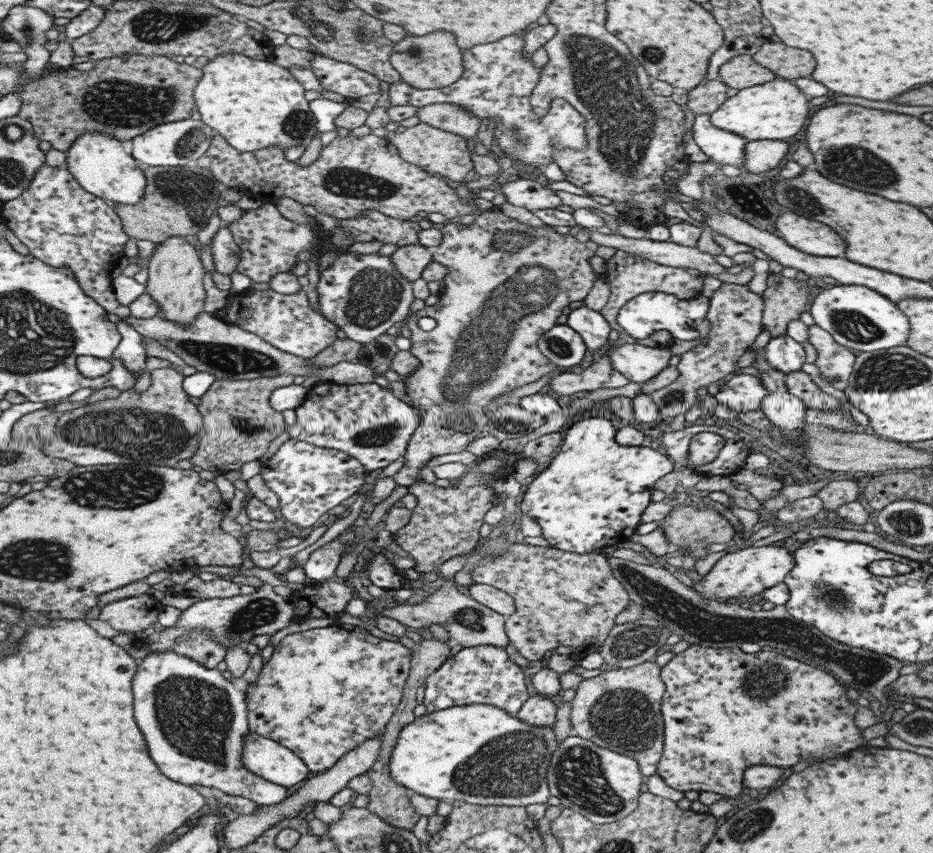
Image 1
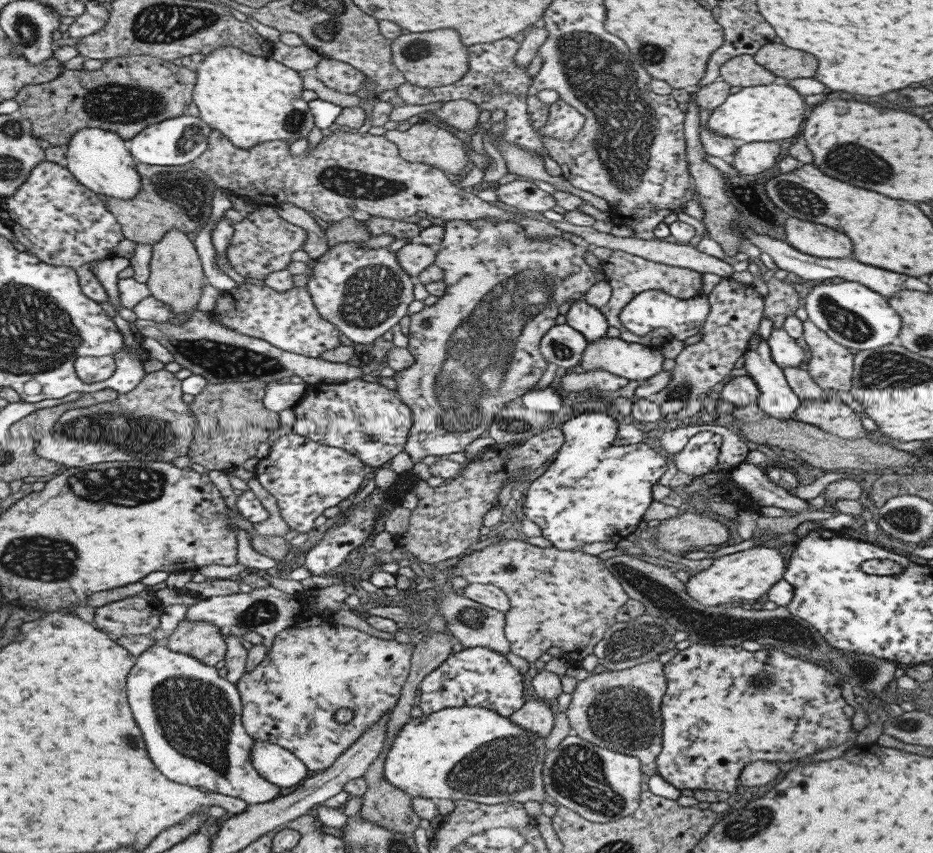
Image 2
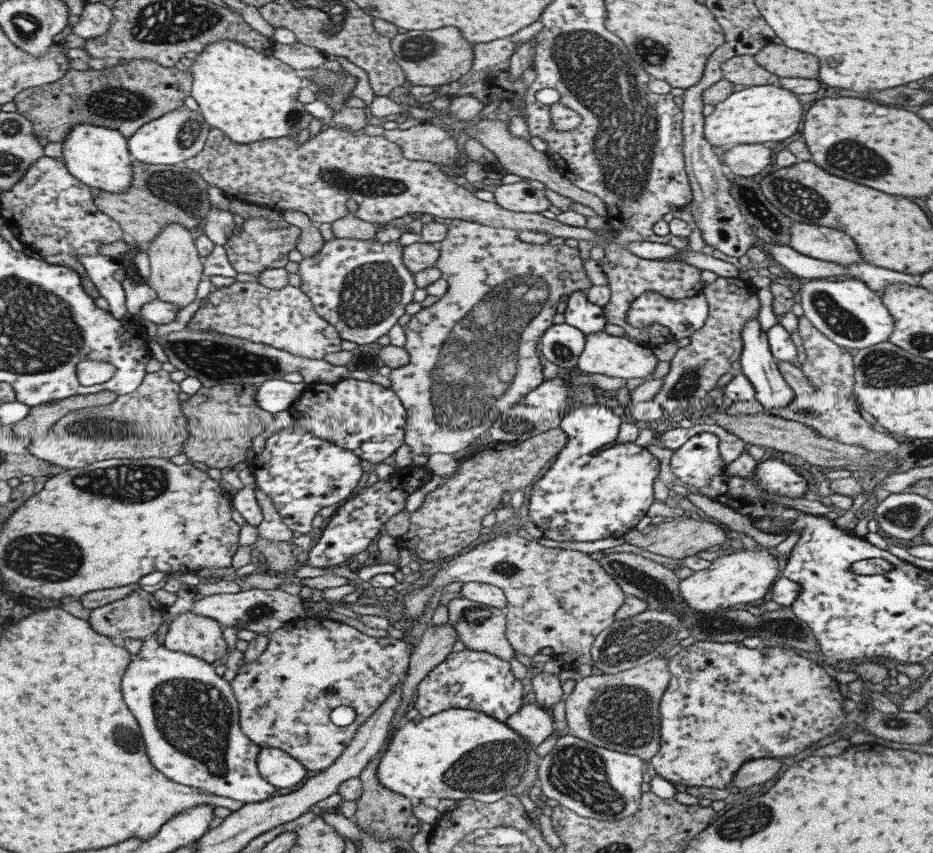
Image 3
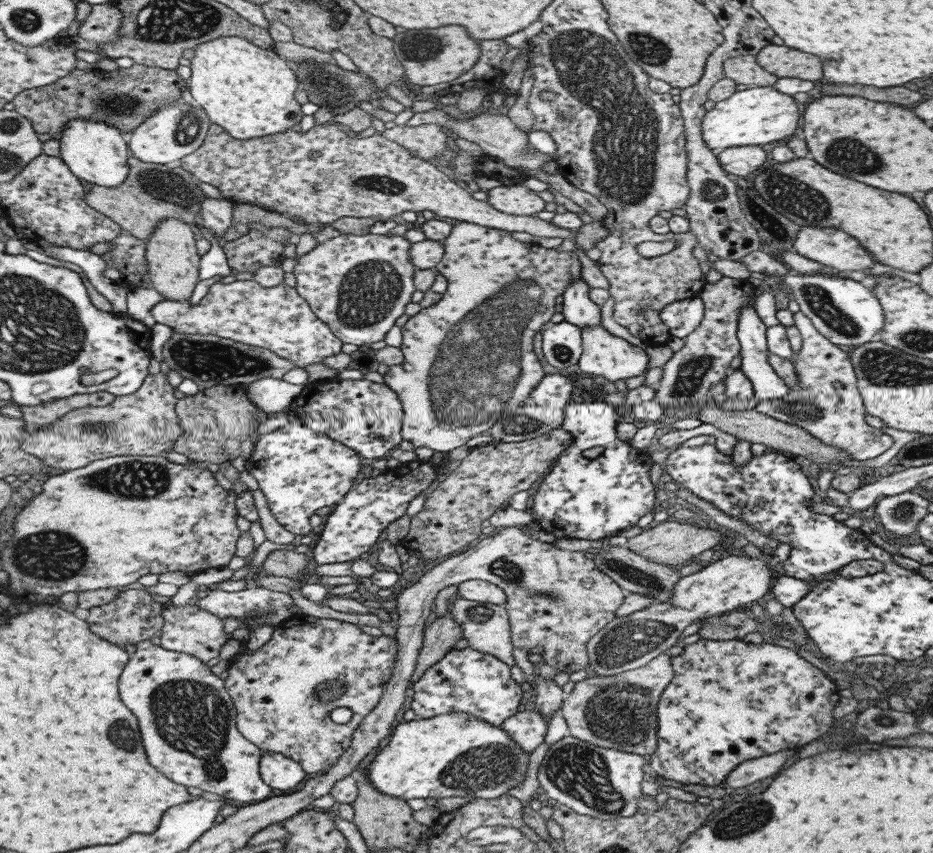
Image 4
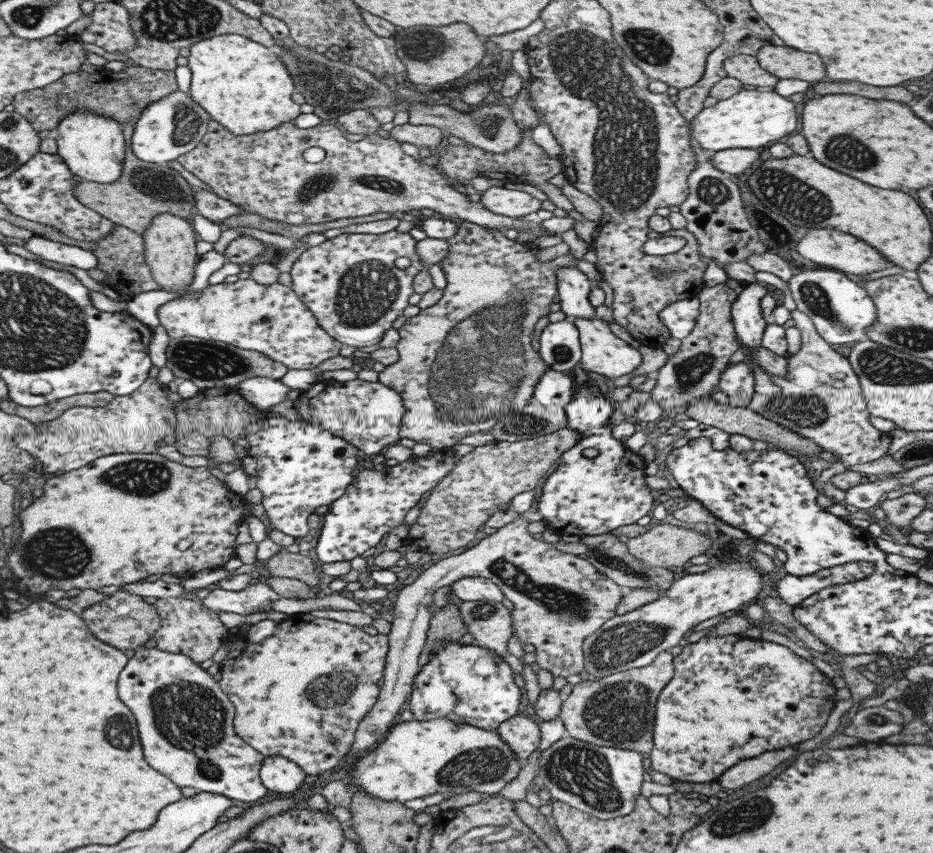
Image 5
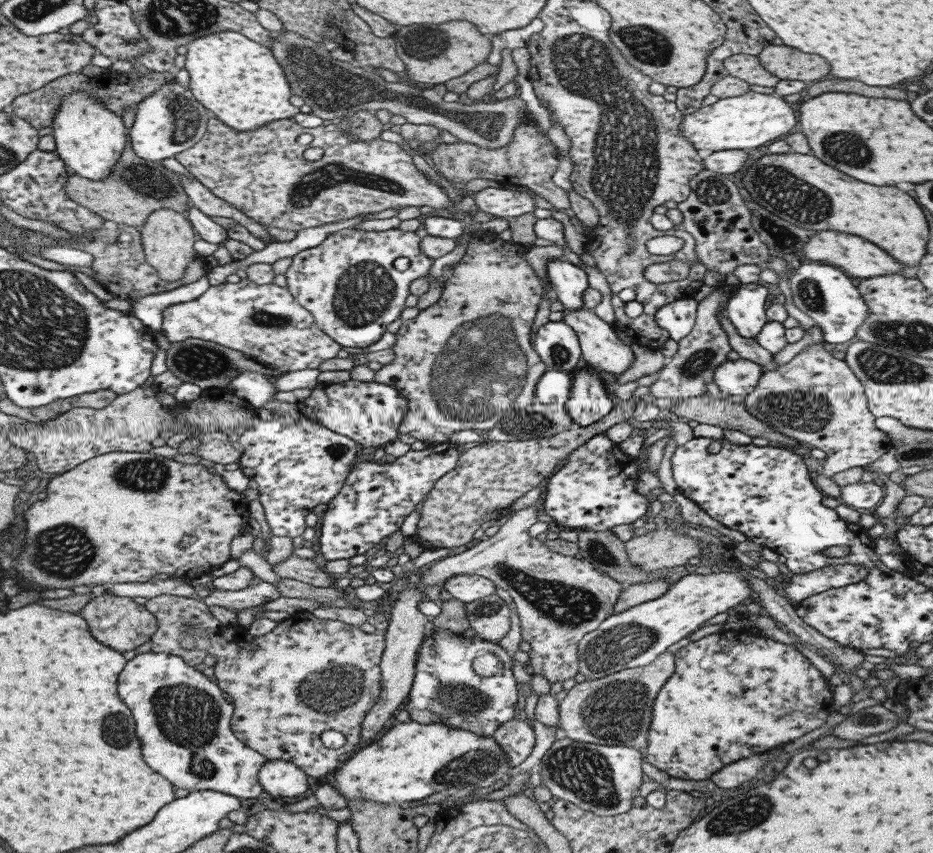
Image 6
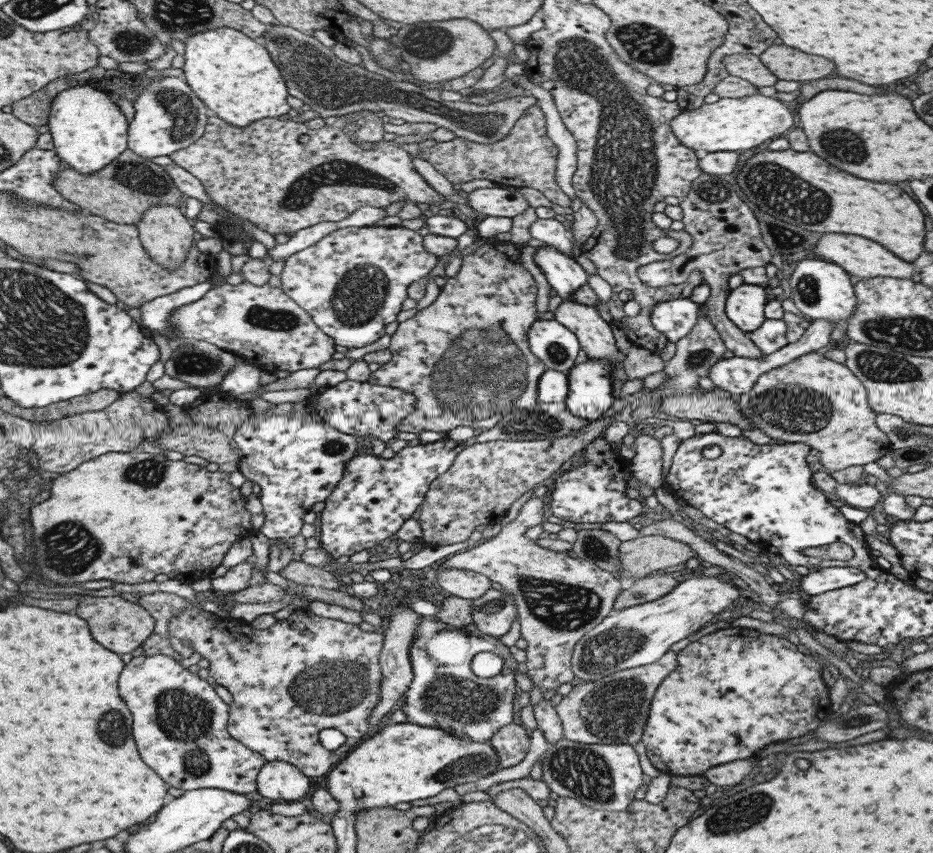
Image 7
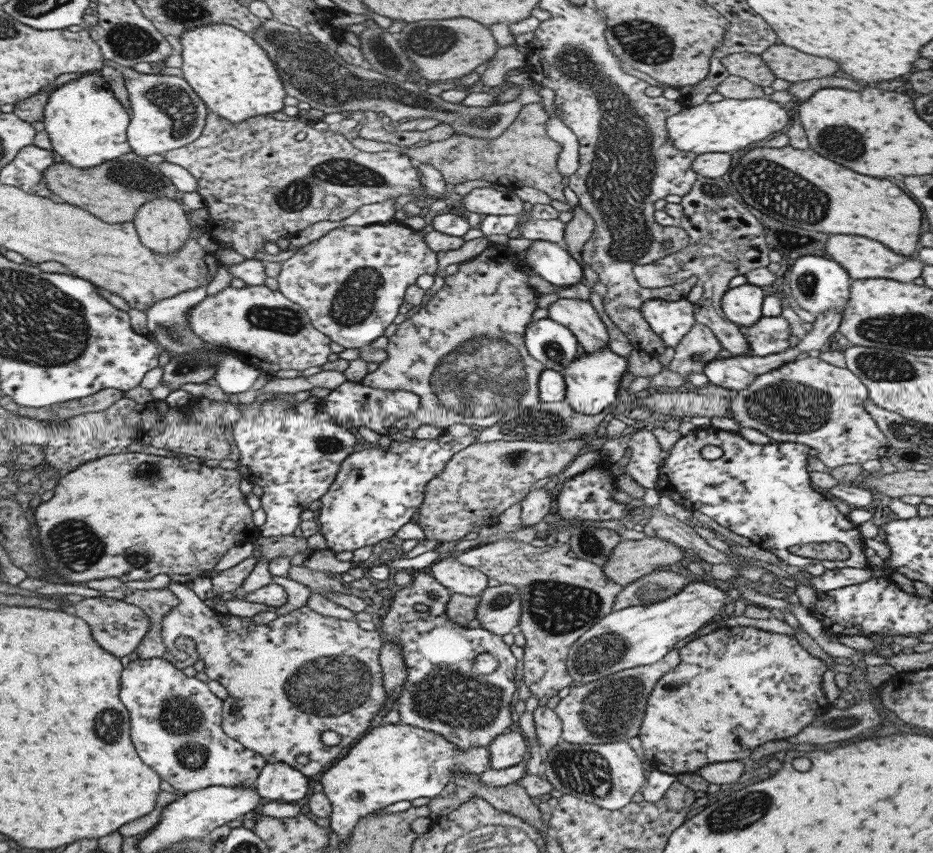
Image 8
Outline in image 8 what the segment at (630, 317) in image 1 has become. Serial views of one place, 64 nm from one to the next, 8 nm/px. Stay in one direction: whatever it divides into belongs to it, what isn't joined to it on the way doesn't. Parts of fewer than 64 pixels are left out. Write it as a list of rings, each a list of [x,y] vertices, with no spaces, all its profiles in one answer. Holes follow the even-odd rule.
[[[661,299],[644,300],[640,313],[649,329],[665,343],[666,348],[674,349],[695,323],[693,305],[687,299],[673,302]]]

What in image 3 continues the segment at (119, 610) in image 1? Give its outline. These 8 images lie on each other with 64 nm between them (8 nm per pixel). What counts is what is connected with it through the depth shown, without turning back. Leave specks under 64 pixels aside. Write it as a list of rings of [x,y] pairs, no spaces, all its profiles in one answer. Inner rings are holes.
[[[139,588],[119,600],[91,609],[87,621],[97,634],[107,636],[113,642],[123,642],[128,638],[142,640],[149,636],[152,637],[157,628],[161,626],[161,619],[166,609],[165,606],[155,601],[151,589]]]

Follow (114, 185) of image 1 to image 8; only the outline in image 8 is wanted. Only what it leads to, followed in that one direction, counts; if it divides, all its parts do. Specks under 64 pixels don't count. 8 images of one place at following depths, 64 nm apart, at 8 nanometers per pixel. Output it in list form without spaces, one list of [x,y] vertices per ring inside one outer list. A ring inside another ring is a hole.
[[[85,73],[49,93],[42,110],[44,132],[56,159],[86,169],[132,152],[126,141],[129,116],[115,99],[101,73]]]

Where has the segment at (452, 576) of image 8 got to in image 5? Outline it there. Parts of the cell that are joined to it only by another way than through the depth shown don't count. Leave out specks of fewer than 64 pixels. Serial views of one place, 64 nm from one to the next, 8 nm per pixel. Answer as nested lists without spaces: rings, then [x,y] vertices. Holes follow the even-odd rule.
[[[481,577],[460,578],[449,585],[450,592],[463,602],[480,600],[501,602],[502,592],[490,580]]]

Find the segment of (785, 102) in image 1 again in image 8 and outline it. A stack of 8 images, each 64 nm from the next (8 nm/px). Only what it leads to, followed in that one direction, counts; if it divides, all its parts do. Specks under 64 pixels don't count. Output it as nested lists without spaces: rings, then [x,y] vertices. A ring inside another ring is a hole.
[[[722,98],[718,102],[705,102],[697,106],[681,109],[665,119],[665,131],[671,144],[683,152],[695,155],[705,153],[733,153],[753,146],[764,138],[779,134],[782,128],[787,128],[790,117],[787,111],[779,107],[779,103],[768,98],[746,98],[733,100]]]

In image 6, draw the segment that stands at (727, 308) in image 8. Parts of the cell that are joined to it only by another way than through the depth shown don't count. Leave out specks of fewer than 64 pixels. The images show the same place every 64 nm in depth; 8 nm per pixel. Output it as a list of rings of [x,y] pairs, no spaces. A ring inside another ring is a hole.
[[[758,282],[739,284],[728,298],[724,312],[741,338],[755,340],[755,335],[759,334],[759,330],[767,321],[764,302],[769,296],[774,296],[771,289]]]

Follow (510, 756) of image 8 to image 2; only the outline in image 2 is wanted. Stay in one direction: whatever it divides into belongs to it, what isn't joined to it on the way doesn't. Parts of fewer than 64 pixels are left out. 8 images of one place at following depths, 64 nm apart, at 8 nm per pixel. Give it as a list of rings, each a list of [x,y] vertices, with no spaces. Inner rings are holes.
[[[527,697],[519,710],[511,713],[508,719],[536,736],[547,736],[553,726],[553,717],[547,703]]]

